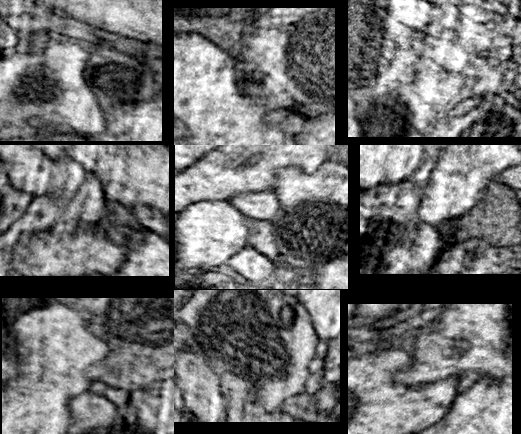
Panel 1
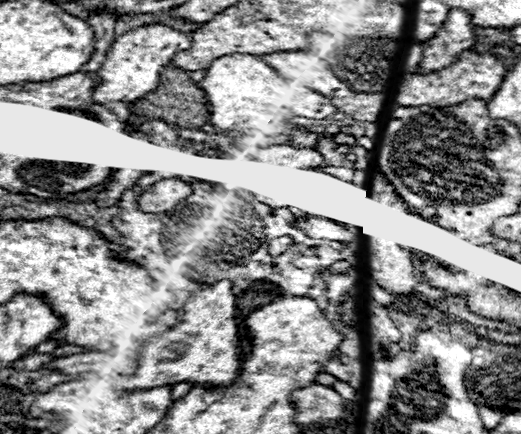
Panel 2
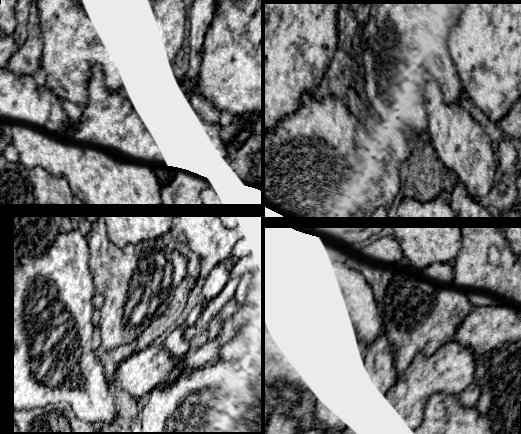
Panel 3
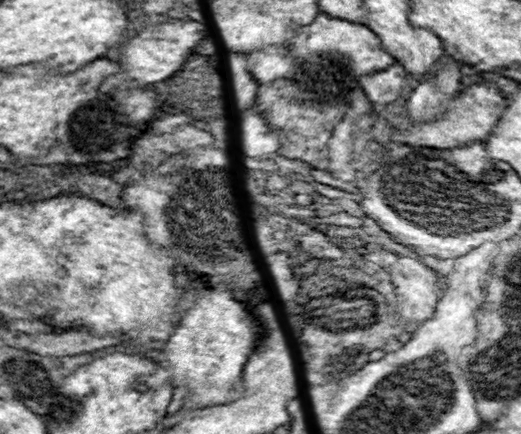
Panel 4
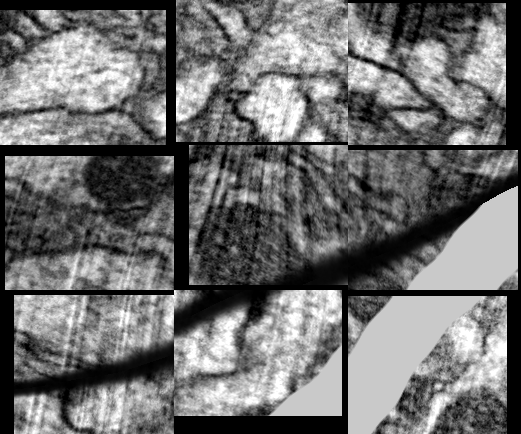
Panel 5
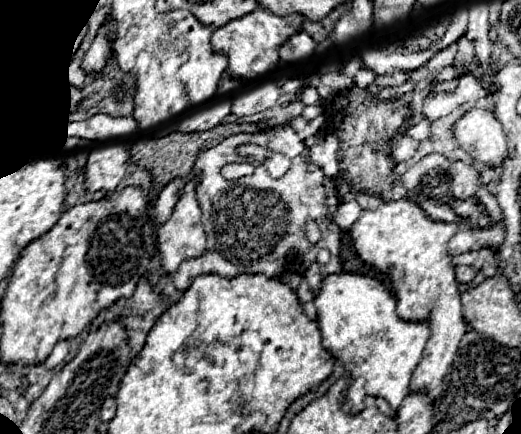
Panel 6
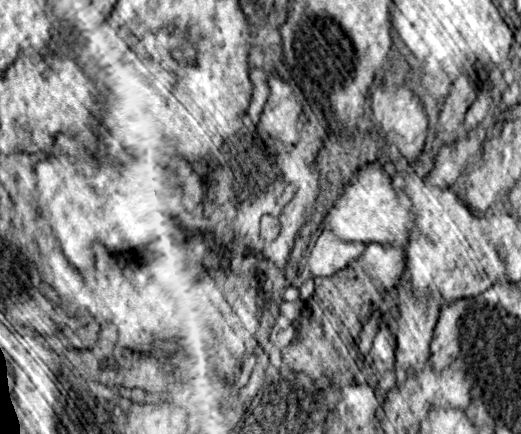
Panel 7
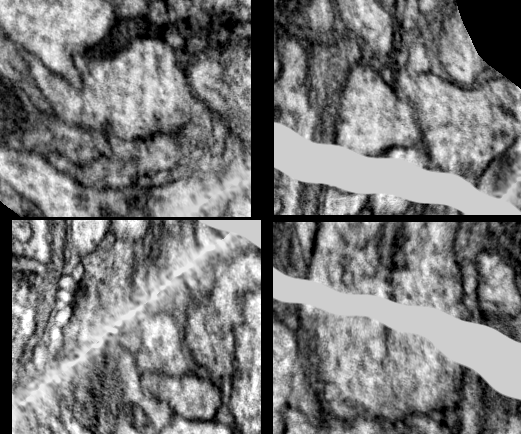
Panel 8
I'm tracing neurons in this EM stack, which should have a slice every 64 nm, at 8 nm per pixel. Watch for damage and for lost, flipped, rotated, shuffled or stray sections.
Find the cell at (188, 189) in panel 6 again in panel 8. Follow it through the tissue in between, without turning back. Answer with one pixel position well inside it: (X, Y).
(499, 295)

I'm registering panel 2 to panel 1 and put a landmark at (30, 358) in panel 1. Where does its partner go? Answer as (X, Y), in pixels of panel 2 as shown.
(253, 353)

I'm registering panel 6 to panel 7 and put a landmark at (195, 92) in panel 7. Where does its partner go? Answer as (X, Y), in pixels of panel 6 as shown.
(238, 323)

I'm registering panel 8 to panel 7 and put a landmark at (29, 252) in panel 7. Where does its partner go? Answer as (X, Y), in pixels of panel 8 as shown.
(10, 73)

